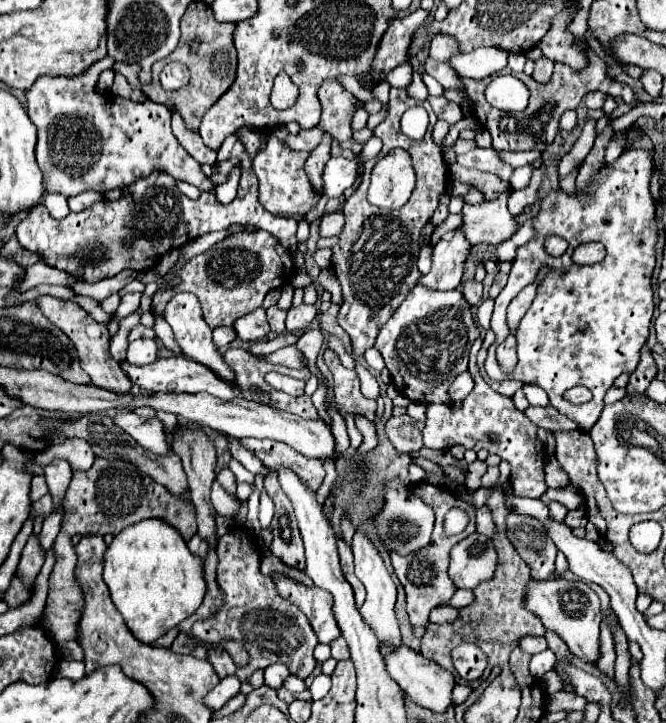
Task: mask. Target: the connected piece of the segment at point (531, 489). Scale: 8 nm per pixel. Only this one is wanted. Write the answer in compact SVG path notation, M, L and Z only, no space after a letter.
M477 338L469 352L469 372L475 382L473 392L463 400L463 406L453 412L448 412L448 406L444 404L427 405L423 444L427 448L437 448L437 450L447 450L453 444L461 444L475 452L485 448L487 452L497 454L501 460L507 460L511 464L511 486L517 496L539 498L547 490L547 484L545 484L545 472L543 472L545 448L537 440L537 426L521 410L515 408L513 398L497 394L481 378L475 362L481 342L483 340Z

